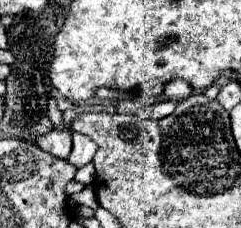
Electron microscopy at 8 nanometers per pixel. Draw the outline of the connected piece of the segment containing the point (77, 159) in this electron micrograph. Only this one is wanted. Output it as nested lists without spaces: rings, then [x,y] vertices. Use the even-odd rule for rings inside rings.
[[[73,133],[73,151],[71,151],[71,155],[69,155],[67,161],[73,167],[79,169],[79,167],[83,167],[83,165],[87,165],[87,163],[93,161],[95,151],[97,151],[97,145],[91,139],[87,139],[85,135]]]

